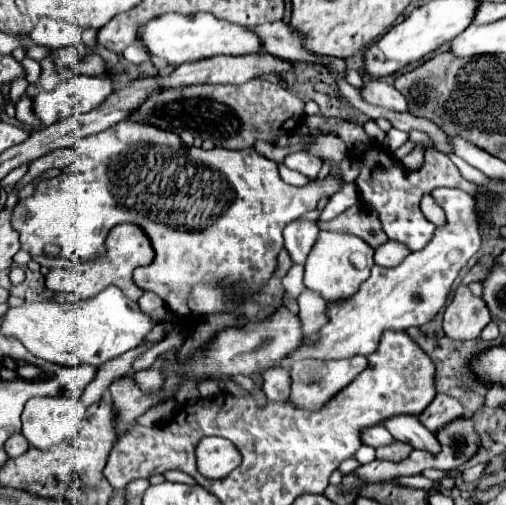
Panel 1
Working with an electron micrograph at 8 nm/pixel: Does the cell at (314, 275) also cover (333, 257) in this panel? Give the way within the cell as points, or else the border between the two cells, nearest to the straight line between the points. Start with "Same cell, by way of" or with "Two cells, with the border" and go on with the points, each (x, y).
Same cell, by way of (326, 263)

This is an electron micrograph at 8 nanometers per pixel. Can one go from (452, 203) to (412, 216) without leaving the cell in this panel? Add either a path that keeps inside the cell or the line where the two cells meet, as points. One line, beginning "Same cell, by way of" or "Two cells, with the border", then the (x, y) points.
Two cells, with the border (432, 195), (432, 191), (435, 191), (440, 187), (449, 187), (460, 188), (461, 190), (468, 192), (472, 197), (476, 197)

